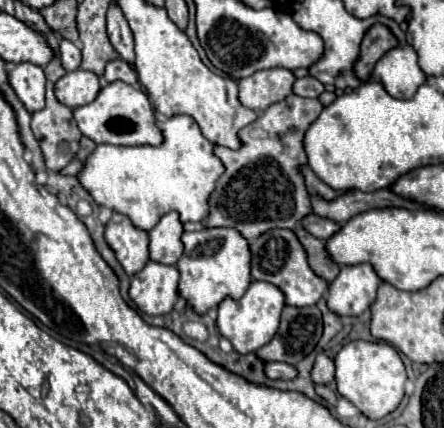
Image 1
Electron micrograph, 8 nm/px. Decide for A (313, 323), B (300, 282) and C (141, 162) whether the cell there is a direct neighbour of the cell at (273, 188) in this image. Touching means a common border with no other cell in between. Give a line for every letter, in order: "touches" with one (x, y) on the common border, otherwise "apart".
A: apart
B: touches (269, 230)
C: touches (215, 181)

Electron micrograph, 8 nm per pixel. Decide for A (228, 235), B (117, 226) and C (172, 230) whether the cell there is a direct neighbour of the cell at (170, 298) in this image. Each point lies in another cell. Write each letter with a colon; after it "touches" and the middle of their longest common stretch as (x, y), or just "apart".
A: touches (178, 280)
B: touches (139, 270)
C: touches (162, 262)

